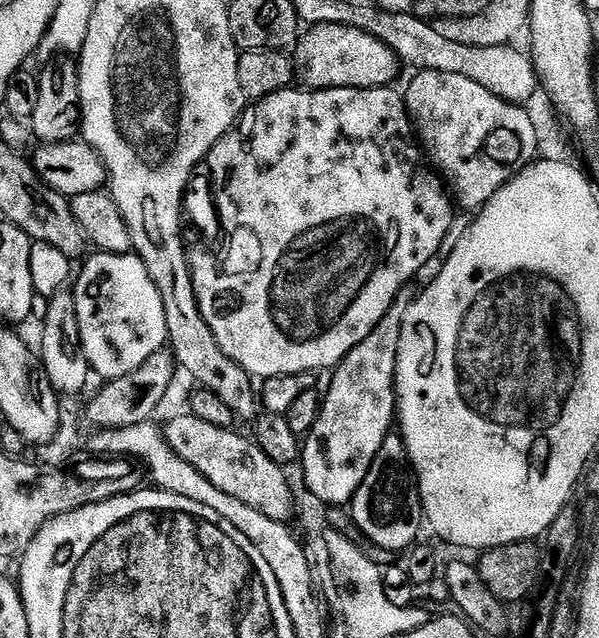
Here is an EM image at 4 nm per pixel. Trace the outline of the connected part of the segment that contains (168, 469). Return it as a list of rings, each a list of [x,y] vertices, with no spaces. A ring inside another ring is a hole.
[[[142,422],[140,426],[130,426],[124,430],[99,430],[94,437],[94,450],[100,456],[130,456],[132,459],[140,458],[145,465],[151,469],[151,474],[155,477],[154,485],[160,490],[168,490],[177,496],[185,496],[189,500],[197,500],[197,504],[205,504],[205,508],[213,508],[213,512],[218,512],[233,524],[233,528],[238,528],[249,540],[255,539],[255,514],[257,508],[249,508],[249,504],[241,504],[233,496],[221,492],[193,464],[185,464],[177,452],[167,443],[164,431],[155,427],[151,422]],[[132,454],[132,455],[131,455]],[[135,457],[135,458],[134,458]]]

